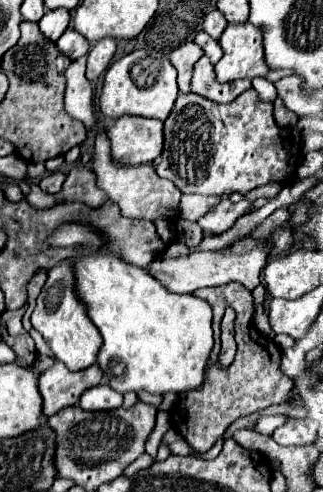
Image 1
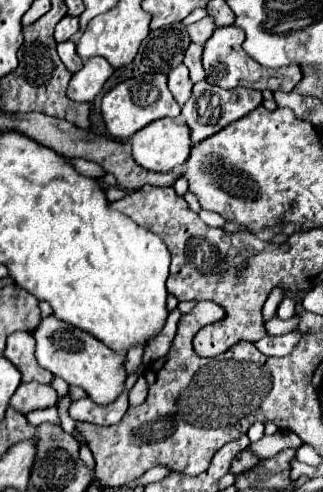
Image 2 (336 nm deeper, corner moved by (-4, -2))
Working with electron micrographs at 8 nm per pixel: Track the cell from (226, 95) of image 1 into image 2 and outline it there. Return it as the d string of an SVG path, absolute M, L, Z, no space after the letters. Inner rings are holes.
M202 80L202 82L194 84L192 96L182 106L180 120L184 120L190 126L190 130L192 130L192 146L198 146L202 140L210 138L214 132L220 132L228 124L240 120L242 116L246 116L250 110L258 108L260 104L262 104L262 92L260 90L252 90L252 88L224 90L224 88L212 86L206 80Z

